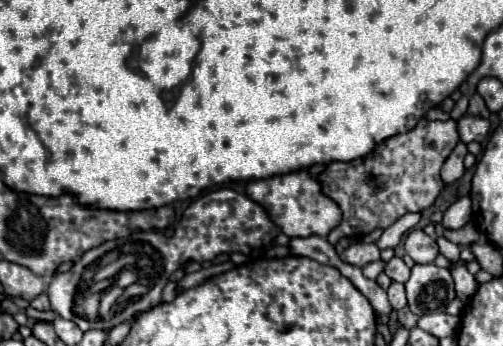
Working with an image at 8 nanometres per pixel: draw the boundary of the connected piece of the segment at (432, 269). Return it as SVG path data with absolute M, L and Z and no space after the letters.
M416 264L406 282L406 294L408 308L416 316L442 312L456 298L450 270L438 268L436 264Z

